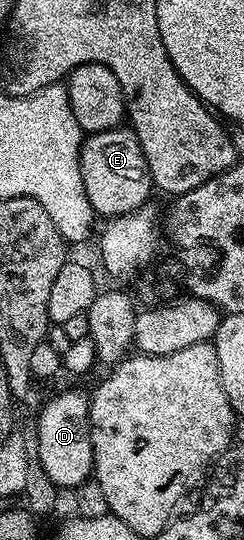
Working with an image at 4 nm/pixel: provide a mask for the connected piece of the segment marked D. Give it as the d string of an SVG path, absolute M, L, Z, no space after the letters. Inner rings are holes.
M71 389L48 399L37 415L39 459L45 473L58 488L74 489L87 481L93 472L93 444L90 437L90 396Z

